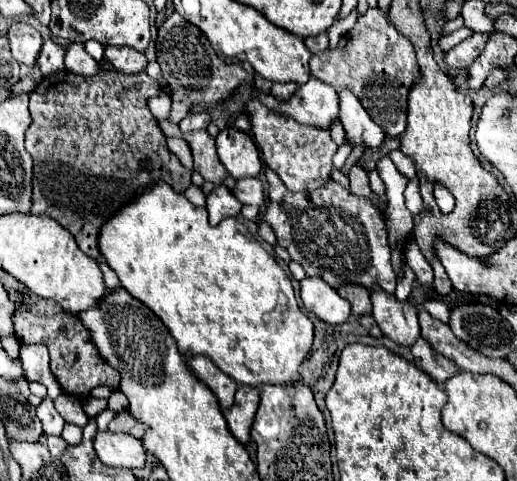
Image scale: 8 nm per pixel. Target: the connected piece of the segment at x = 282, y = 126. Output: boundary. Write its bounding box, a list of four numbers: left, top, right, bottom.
[246,101,338,193]

